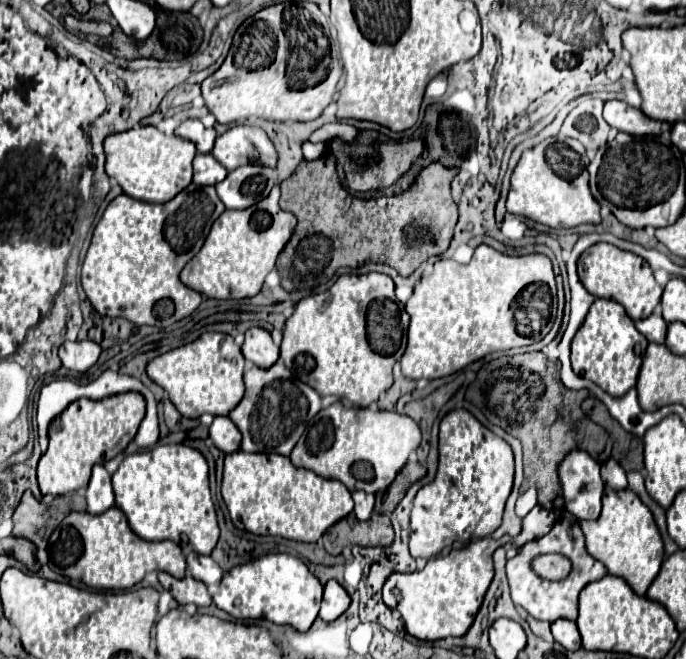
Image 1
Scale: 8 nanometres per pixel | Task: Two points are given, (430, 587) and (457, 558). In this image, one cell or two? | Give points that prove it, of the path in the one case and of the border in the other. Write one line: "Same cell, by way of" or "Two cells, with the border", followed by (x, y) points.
Same cell, by way of (453, 572)

